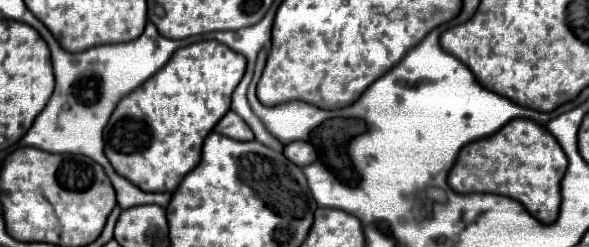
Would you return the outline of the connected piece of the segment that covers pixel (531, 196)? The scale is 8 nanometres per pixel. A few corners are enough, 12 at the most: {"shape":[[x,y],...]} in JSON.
{"shape":[[530,119],[462,147],[448,185],[552,223],[568,159]]}

